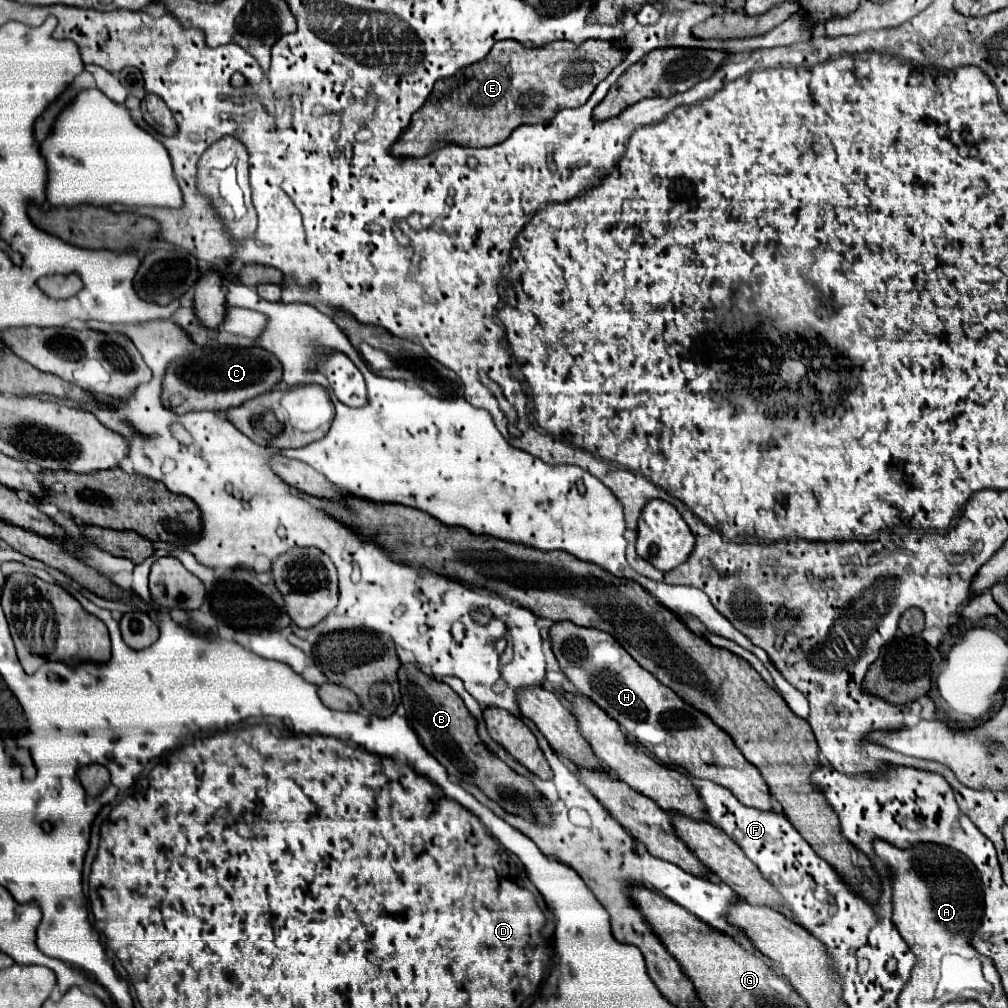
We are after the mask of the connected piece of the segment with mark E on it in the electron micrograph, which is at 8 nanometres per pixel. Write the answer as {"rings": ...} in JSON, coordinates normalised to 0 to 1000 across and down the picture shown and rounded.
{"rings":[[[512,40],[494,42],[488,46],[480,60],[433,81],[427,99],[409,115],[407,125],[403,131],[399,131],[389,151],[395,155],[421,155],[433,145],[440,145],[442,141],[452,141],[456,145],[496,143],[518,123],[534,123],[538,119],[546,119],[558,107],[573,107],[581,103],[589,87],[603,75],[609,65],[619,60],[619,56],[621,48],[611,48],[605,40],[581,40],[573,48],[560,48],[554,42],[536,48],[522,48]]]}

